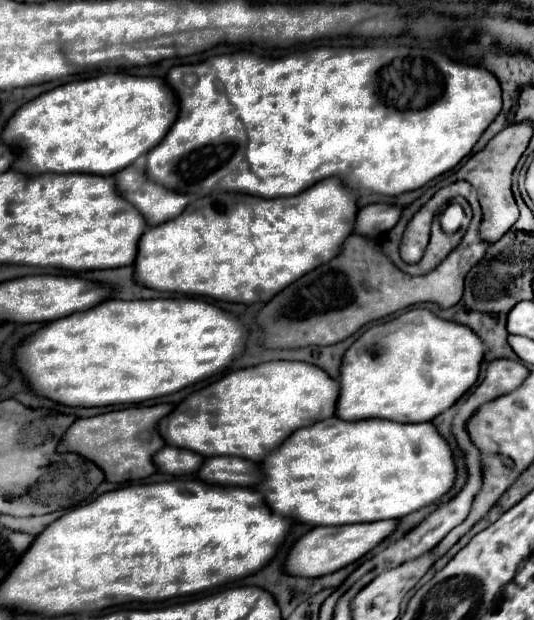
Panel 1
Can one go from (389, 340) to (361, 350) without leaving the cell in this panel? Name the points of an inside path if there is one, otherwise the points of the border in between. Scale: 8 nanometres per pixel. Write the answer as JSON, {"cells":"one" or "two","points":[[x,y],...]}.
{"cells":"one","points":[[375,348]]}

